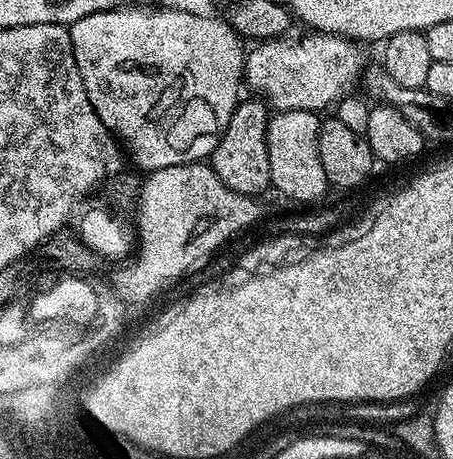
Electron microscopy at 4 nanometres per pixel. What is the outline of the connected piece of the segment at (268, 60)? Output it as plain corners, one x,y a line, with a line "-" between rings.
322,31
304,36
290,34
265,39
247,51
243,81
250,92
262,97
273,111
315,111
335,105
363,75
366,60
363,47
353,39

